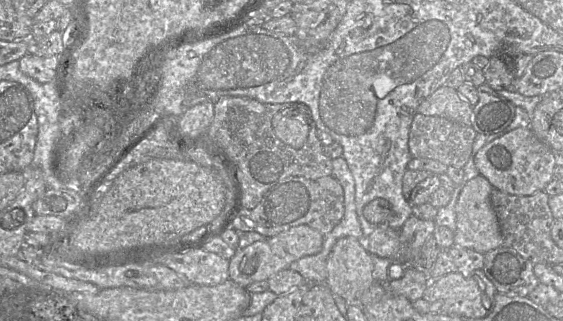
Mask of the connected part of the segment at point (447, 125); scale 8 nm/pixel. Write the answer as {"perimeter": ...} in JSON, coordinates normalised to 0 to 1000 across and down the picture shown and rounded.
{"perimeter":[[[739,352],[726,411],[726,467],[734,492],[776,498],[792,517],[824,523],[831,505],[847,411],[840,393],[829,393],[790,364],[758,361]]]}

